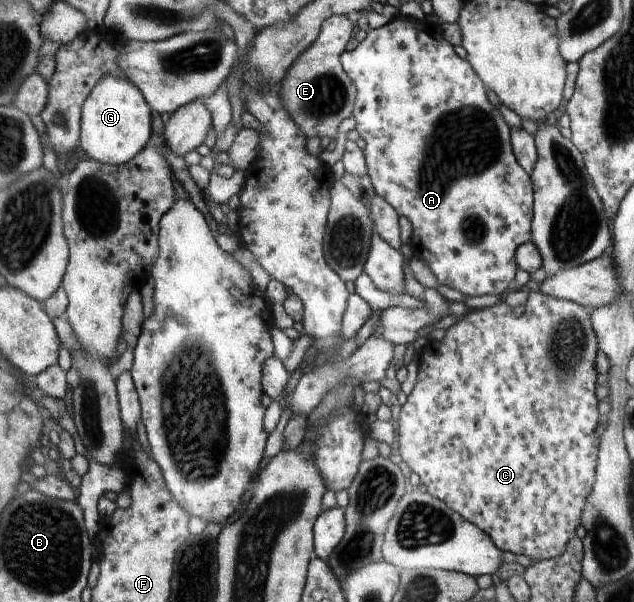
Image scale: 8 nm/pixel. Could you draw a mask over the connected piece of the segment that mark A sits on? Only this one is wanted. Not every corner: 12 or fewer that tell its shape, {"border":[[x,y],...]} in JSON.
{"border":[[440,24],[340,57],[375,192],[439,284],[531,240],[510,128]]}

